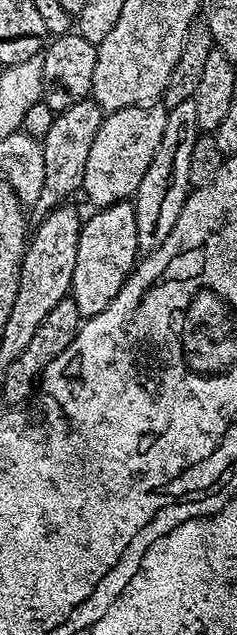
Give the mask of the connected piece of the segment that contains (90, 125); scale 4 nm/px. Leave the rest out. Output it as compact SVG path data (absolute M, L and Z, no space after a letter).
M93 97L84 101L76 101L76 105L68 105L68 109L55 114L48 133L41 136L40 142L44 149L44 189L40 189L40 201L32 204L32 211L38 217L47 215L56 207L61 207L67 202L69 195L79 194L84 181L84 165L88 165L88 149L92 149L92 141L96 141L96 133L100 129L104 118L102 107Z

